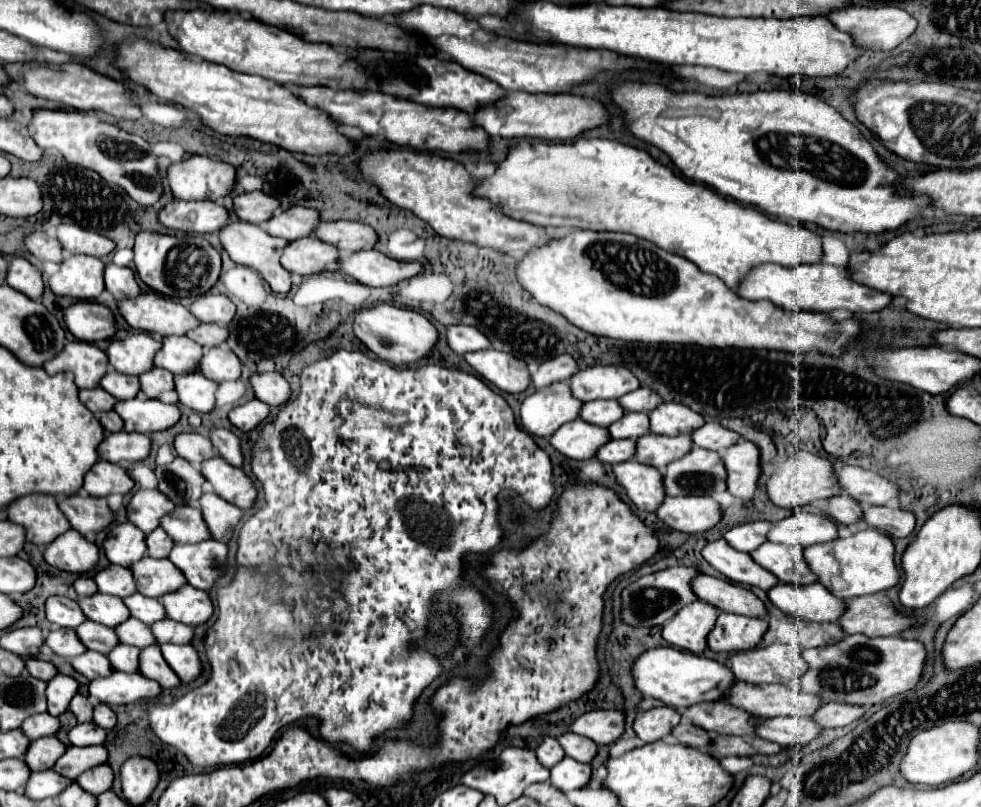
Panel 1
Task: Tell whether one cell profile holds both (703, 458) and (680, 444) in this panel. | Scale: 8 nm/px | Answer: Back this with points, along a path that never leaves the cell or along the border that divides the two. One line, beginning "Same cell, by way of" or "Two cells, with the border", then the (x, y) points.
Two cells, with the border (664, 472), (664, 468), (667, 468), (669, 463), (688, 455), (688, 452), (691, 452), (694, 446)

